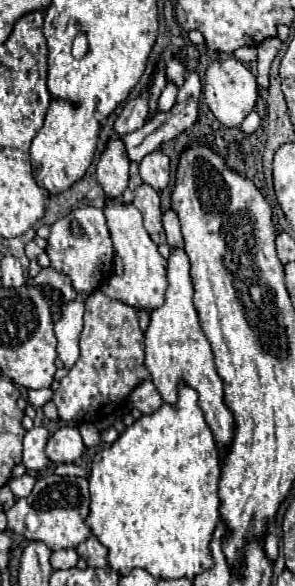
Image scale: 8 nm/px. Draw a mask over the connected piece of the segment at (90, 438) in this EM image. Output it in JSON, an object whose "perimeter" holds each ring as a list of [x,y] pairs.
{"perimeter":[[[82,423],[82,425],[80,425],[80,435],[82,435],[86,447],[98,445],[98,443],[102,441],[102,439],[100,439],[100,433],[96,431],[96,427],[94,427],[92,423]]]}

